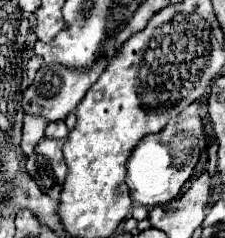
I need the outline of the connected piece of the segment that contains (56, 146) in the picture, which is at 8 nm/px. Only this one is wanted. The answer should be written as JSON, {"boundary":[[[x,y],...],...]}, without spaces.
{"boundary":[[[42,139],[26,161],[26,171],[30,177],[38,183],[42,193],[50,195],[52,199],[60,197],[68,173],[62,157],[62,143],[64,139]]]}

